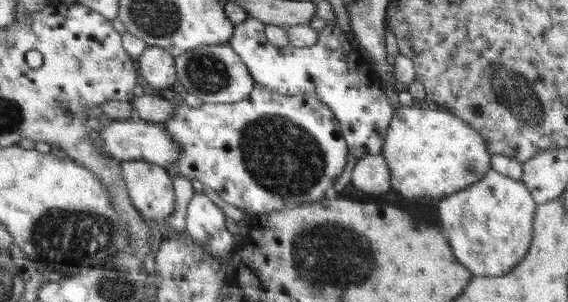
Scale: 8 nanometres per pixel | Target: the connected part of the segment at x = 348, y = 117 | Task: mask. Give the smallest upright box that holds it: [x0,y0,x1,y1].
[229,16,397,159]

